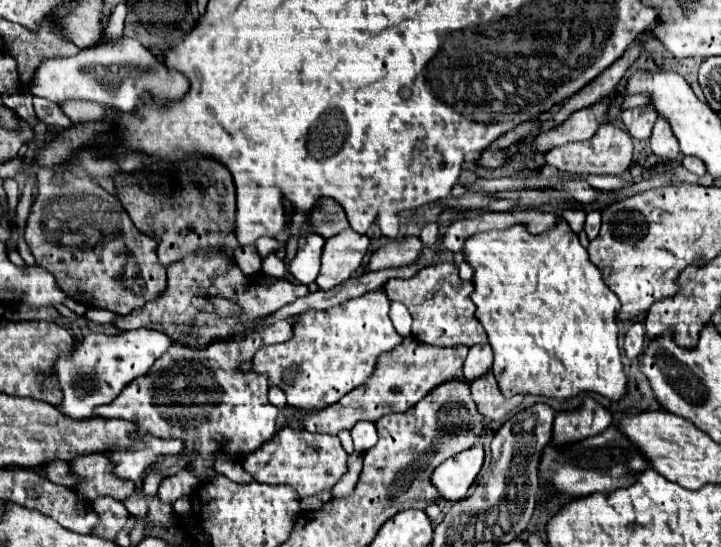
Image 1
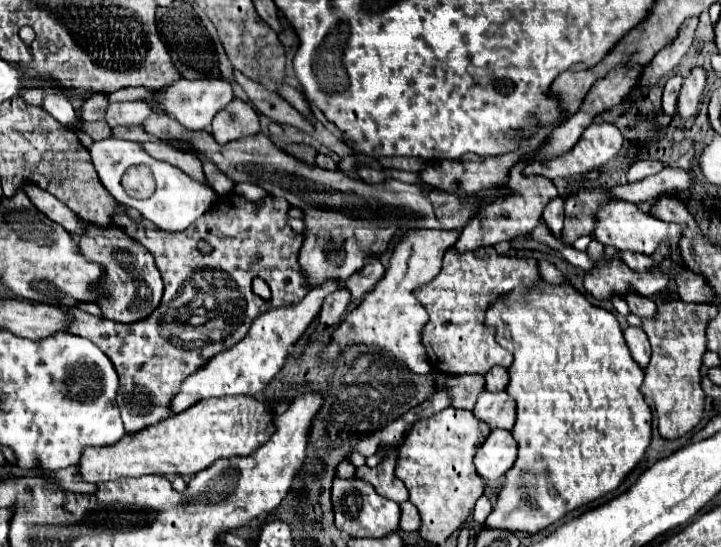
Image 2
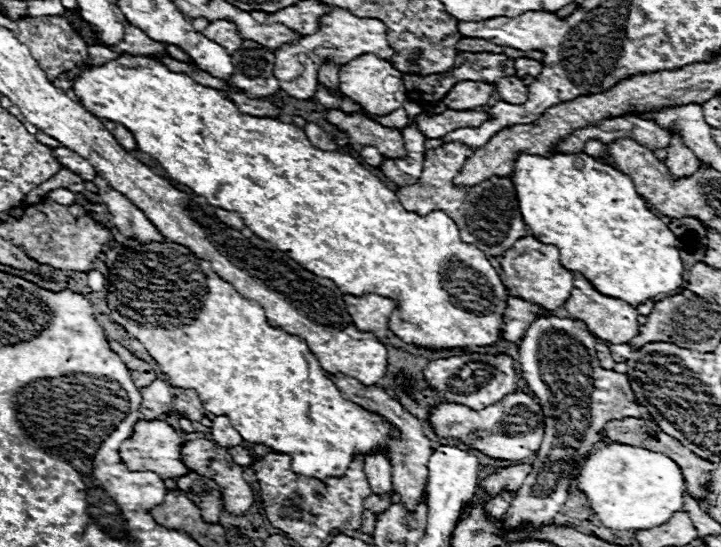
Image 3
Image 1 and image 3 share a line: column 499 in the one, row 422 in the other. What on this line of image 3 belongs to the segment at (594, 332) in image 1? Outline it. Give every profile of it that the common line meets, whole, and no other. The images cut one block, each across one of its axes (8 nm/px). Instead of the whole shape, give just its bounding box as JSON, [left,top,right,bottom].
[104,240,388,478]

